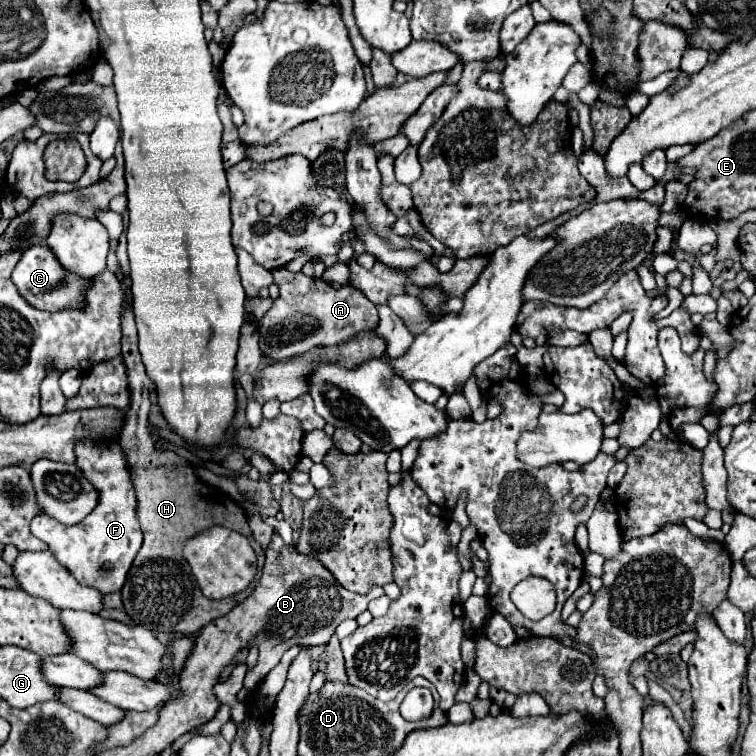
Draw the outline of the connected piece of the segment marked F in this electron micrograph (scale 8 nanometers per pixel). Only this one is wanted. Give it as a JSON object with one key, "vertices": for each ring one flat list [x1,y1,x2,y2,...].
{"vertices":[[119,441,113,443,81,443,77,447,77,463,83,469,83,475,97,485,101,501,91,515,77,525,63,525,51,517,37,515,31,521,31,533,49,545,49,551,63,563,79,583,97,587,103,595,121,591,127,571,141,549,143,533,135,515,135,491,129,485,129,469,125,467,125,457,121,455]]}

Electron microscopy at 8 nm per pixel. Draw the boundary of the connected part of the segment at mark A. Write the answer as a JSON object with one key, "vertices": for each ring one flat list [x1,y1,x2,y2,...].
{"vertices":[[283,267,273,271,273,277,279,285,279,297,261,319,257,331,261,355,269,355,279,363,313,347,345,343,365,329,375,329,379,323,375,305,355,287,335,289,325,279,307,277,305,273,291,273]]}

